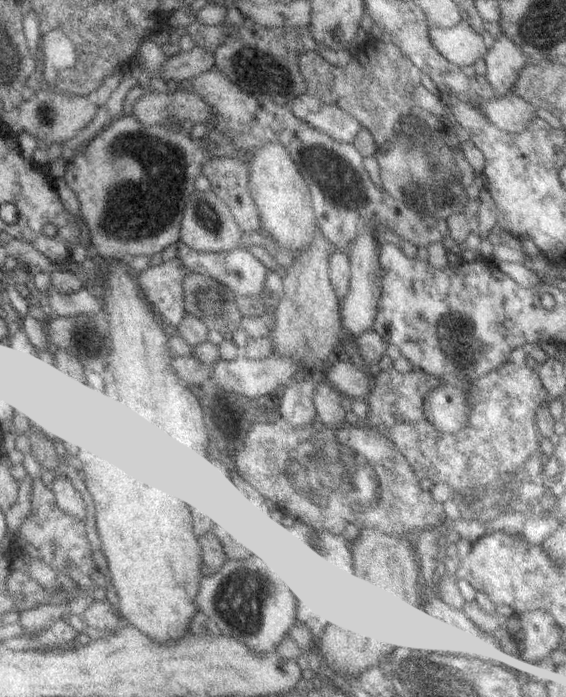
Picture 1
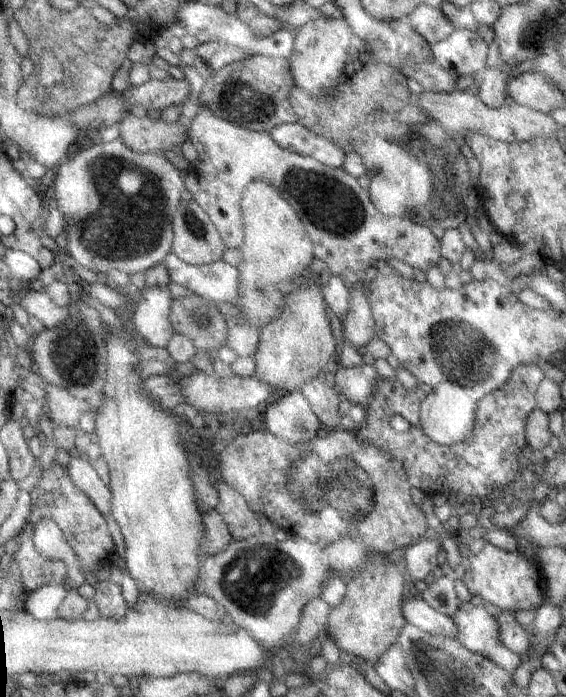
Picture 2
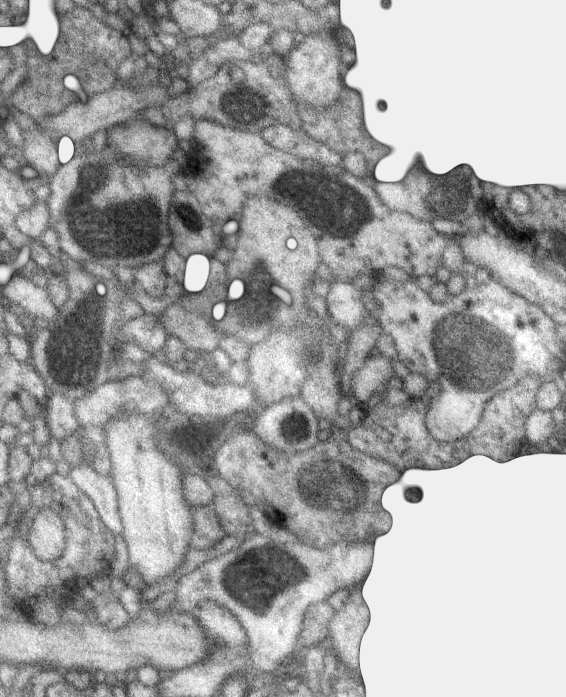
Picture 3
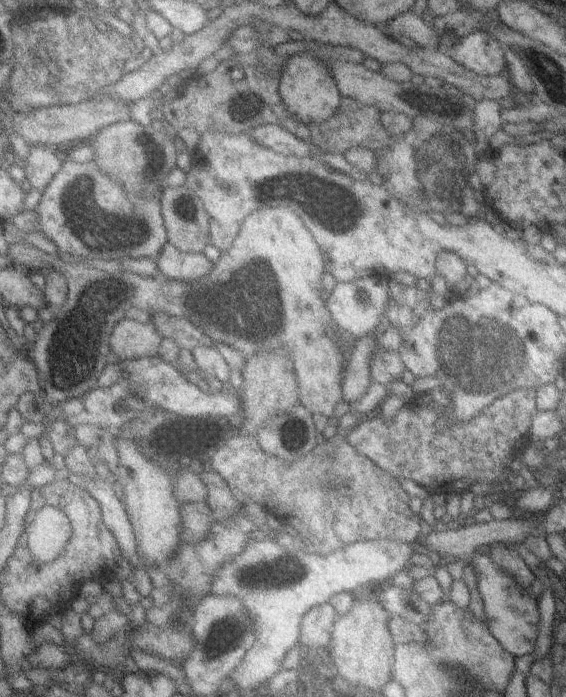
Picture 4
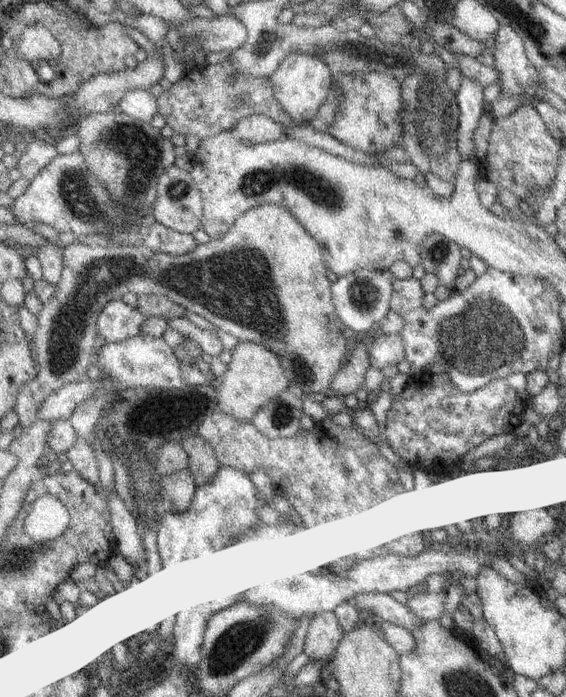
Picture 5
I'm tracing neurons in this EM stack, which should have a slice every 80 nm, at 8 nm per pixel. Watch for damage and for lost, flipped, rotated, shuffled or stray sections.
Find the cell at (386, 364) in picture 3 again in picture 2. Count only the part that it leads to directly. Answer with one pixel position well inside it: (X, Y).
(358, 384)

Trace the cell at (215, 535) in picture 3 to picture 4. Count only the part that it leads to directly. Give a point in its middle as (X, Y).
(194, 517)

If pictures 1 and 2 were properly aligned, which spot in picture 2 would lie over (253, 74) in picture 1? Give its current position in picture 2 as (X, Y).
(238, 102)

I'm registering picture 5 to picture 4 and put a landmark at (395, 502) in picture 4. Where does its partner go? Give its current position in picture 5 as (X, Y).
(388, 483)

